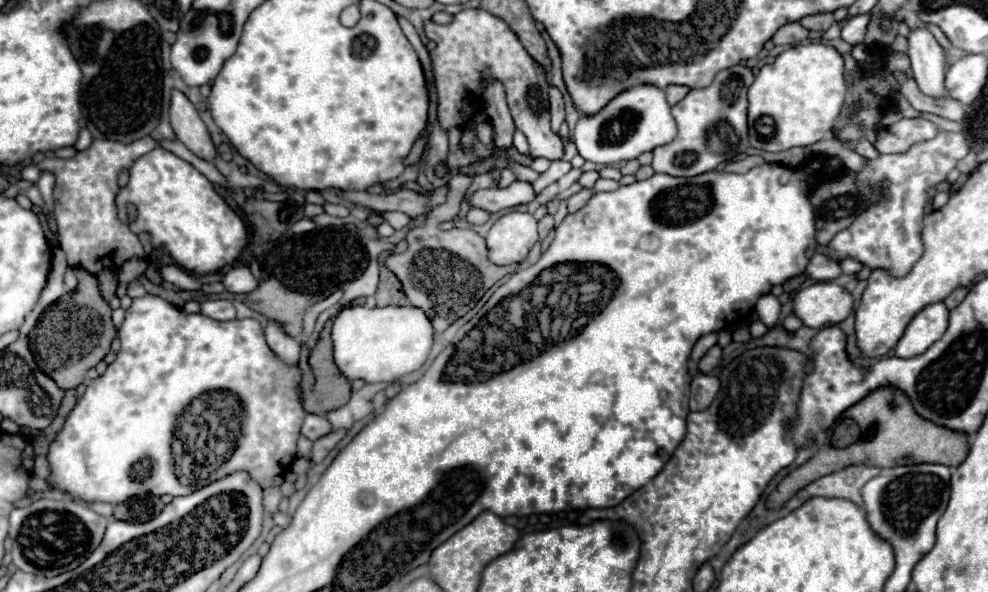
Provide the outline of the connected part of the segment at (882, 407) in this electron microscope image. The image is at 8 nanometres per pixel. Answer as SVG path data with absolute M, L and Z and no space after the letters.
M882 387L872 391L860 403L844 411L844 415L860 423L860 431L862 431L860 441L846 449L820 449L802 467L794 469L788 477L784 477L782 483L776 487L776 491L768 495L766 499L768 509L780 509L796 491L804 489L808 483L850 465L872 465L872 467L888 469L888 467L898 467L900 463L908 463L908 465L940 463L940 465L956 467L968 455L968 441L964 439L962 433L954 433L920 419L920 415L916 415L914 407L908 403L908 397L896 387Z

